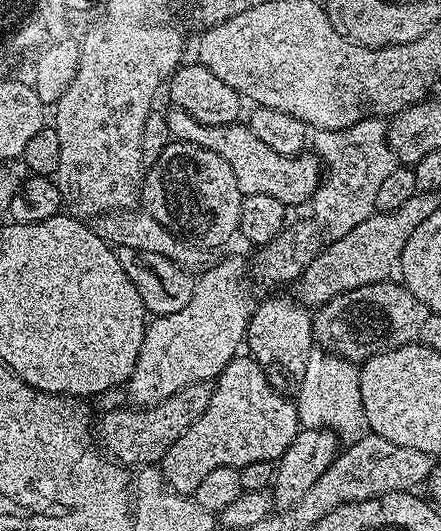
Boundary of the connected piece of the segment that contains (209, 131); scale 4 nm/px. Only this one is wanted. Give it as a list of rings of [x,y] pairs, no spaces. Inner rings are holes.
[[[171,107],[168,110],[165,116],[172,138],[200,145],[221,155],[221,159],[229,163],[229,171],[233,171],[233,179],[237,179],[237,187],[244,195],[273,195],[273,199],[281,199],[288,207],[299,205],[303,200],[304,204],[315,196],[315,188],[321,180],[321,162],[318,156],[277,155],[277,151],[273,151],[273,147],[268,147],[266,143],[261,143],[261,139],[257,139],[257,135],[253,135],[253,131],[246,124],[206,125],[193,119],[193,115],[189,115],[189,111],[184,109]]]

